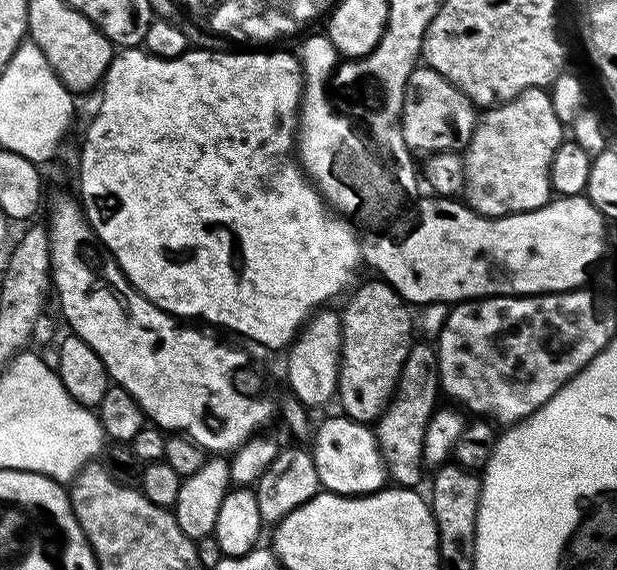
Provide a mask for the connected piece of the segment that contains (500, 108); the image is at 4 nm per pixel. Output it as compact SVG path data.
M534 87L521 93L516 99L498 104L482 112L476 122L471 140L462 148L463 178L465 186L462 198L472 211L487 215L490 219L500 219L502 215L516 215L533 209L541 209L551 202L553 192L549 169L553 153L562 145L565 138L565 124L553 113L553 101L546 90Z

